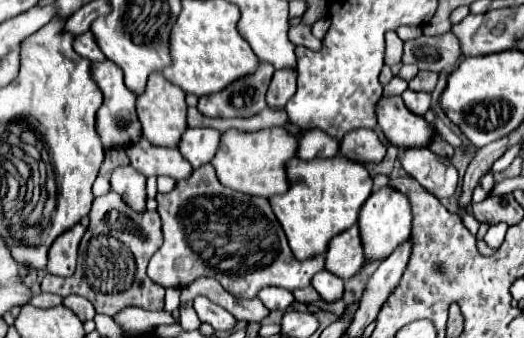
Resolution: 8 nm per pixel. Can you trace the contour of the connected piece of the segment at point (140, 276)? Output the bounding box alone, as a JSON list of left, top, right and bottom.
[42,191,164,315]

